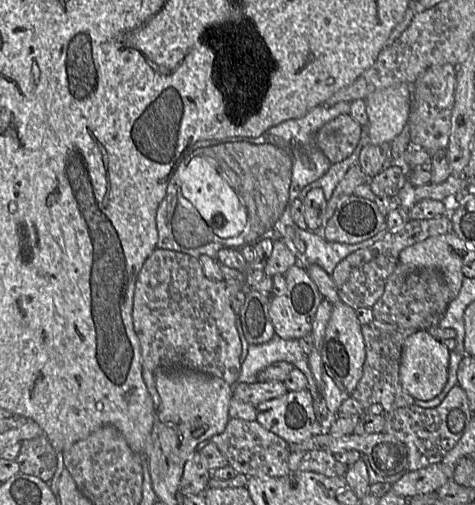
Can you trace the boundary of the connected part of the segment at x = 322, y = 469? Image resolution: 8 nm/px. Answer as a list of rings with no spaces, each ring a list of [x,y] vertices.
[[[320,450],[290,452],[288,464],[290,471],[312,471],[328,477],[344,476],[349,467],[336,460],[332,453]]]

